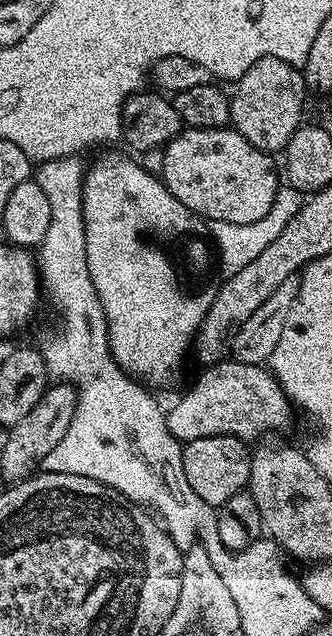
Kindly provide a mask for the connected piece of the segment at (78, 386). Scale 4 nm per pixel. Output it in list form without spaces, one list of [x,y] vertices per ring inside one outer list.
[[[72,156],[40,162],[33,174],[33,181],[41,184],[45,196],[49,196],[49,232],[45,232],[43,245],[38,247],[37,265],[41,271],[42,285],[46,293],[47,290],[51,293],[51,306],[59,317],[59,323],[56,324],[51,339],[41,346],[41,353],[47,365],[48,375],[52,379],[67,382],[75,390],[75,411],[73,418],[69,420],[69,428],[65,436],[61,436],[57,448],[53,448],[53,452],[49,452],[45,460],[41,460],[39,470],[44,474],[89,476],[89,480],[97,480],[121,492],[131,502],[140,503],[154,511],[165,523],[165,529],[176,546],[187,548],[196,541],[195,529],[198,528],[199,522],[195,519],[195,506],[200,505],[200,500],[185,480],[184,443],[177,441],[169,432],[164,407],[159,407],[158,400],[150,394],[152,391],[136,381],[126,370],[121,369],[111,355],[105,312],[93,288],[85,256],[83,219],[85,162],[81,159],[82,157]]]

